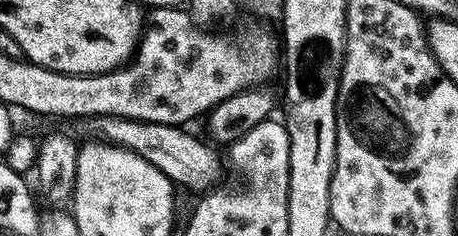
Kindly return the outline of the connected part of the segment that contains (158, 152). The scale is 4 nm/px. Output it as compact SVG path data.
M93 116L81 119L76 127L79 132L77 135L84 136L83 139L101 138L105 143L140 154L145 161L156 166L180 188L183 185L190 190L207 191L215 185L213 183L220 174L220 160L214 152L216 150L209 143L206 143L207 145L202 143L200 139L186 132L188 130L179 125L144 123L134 119L120 119L119 116Z

